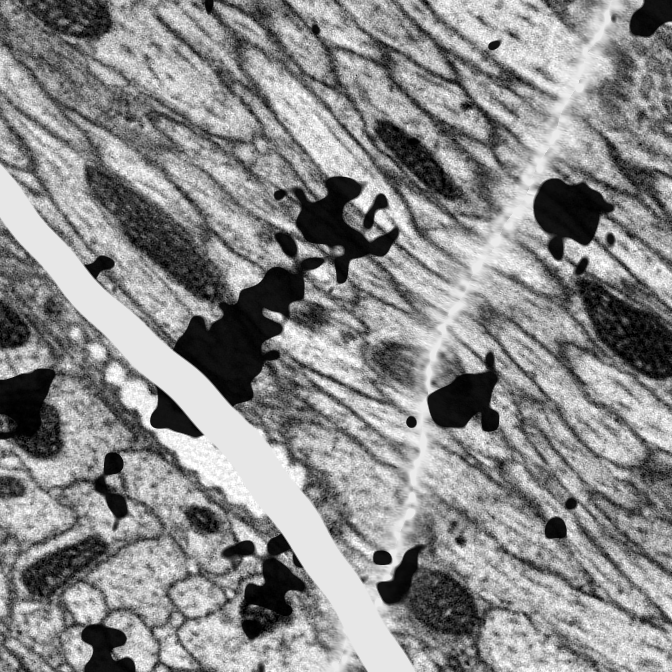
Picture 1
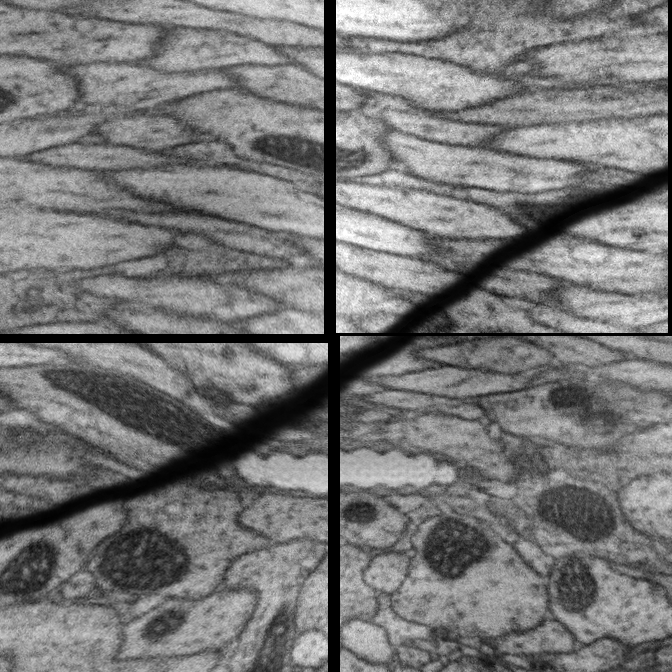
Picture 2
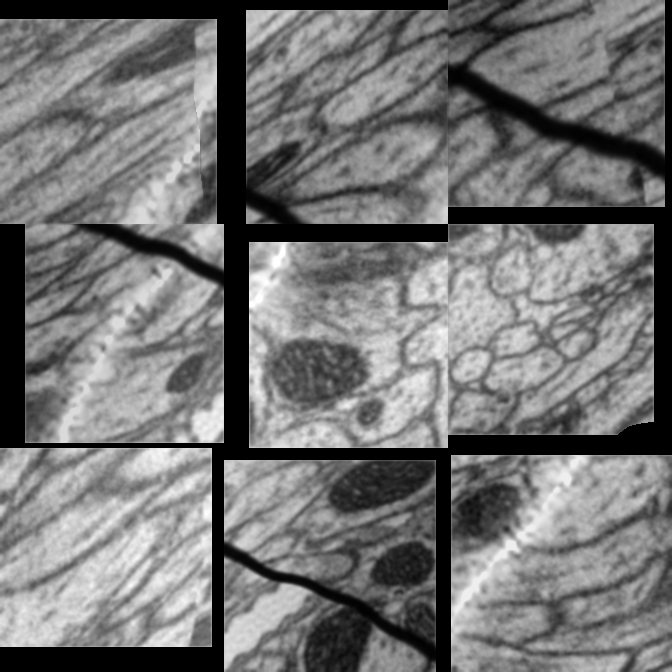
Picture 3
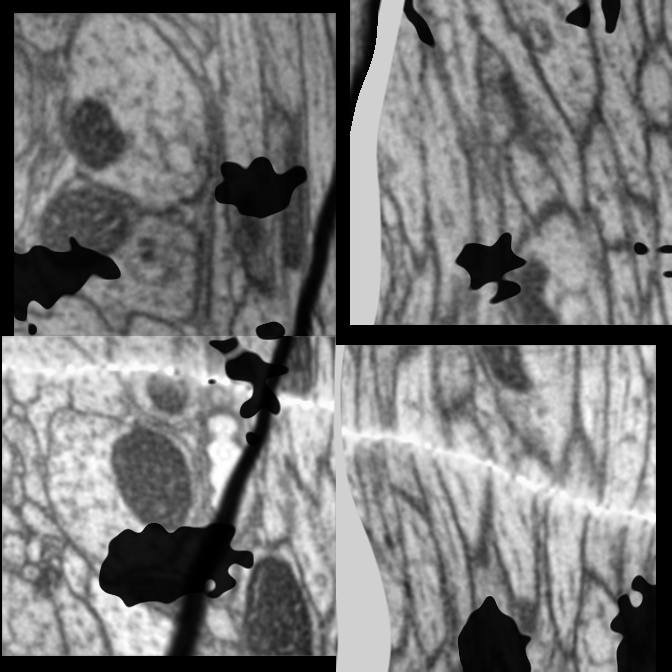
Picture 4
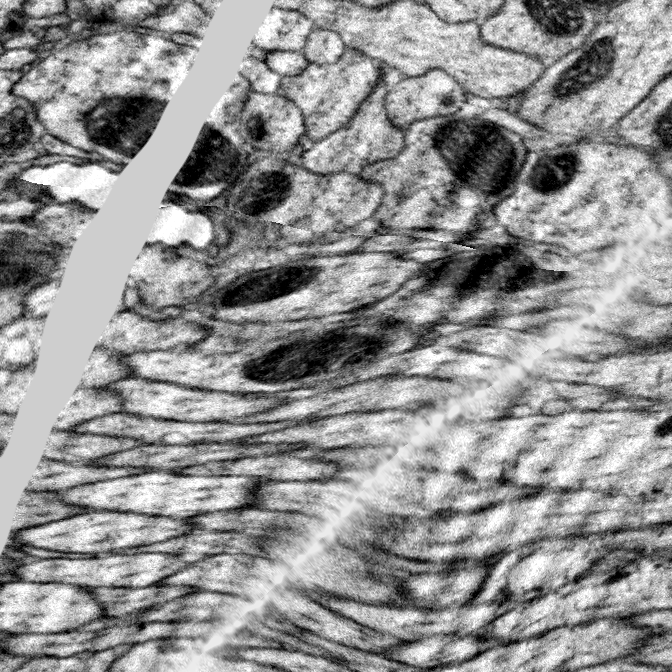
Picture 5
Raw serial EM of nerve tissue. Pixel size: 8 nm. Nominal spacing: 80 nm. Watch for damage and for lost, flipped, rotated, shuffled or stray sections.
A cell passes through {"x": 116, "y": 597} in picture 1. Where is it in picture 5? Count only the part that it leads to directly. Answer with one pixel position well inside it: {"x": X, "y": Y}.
{"x": 325, "y": 94}

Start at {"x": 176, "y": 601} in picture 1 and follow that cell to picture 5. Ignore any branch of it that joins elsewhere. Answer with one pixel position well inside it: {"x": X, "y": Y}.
{"x": 272, "y": 122}

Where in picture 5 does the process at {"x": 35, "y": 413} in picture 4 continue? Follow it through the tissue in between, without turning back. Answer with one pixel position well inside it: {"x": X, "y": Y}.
{"x": 260, "y": 77}

